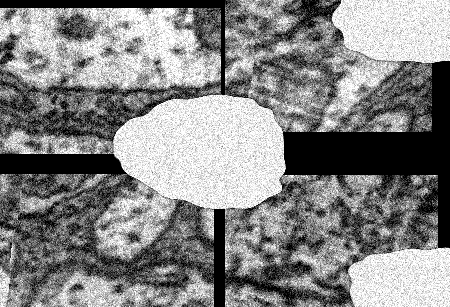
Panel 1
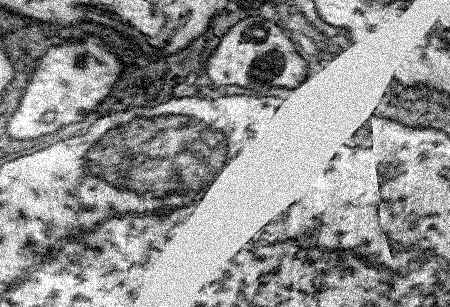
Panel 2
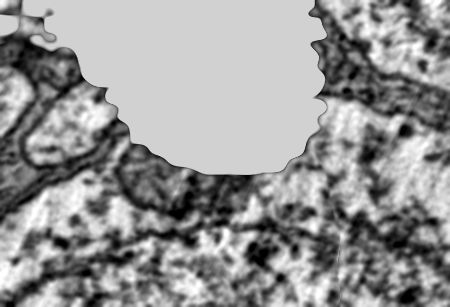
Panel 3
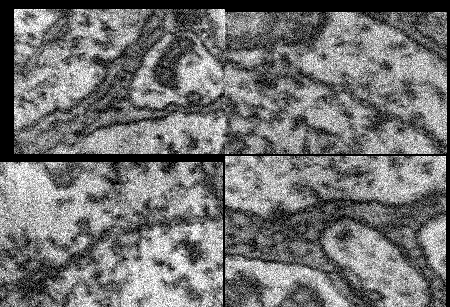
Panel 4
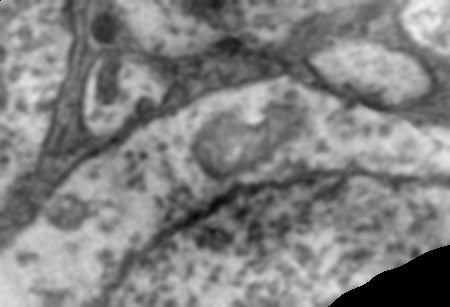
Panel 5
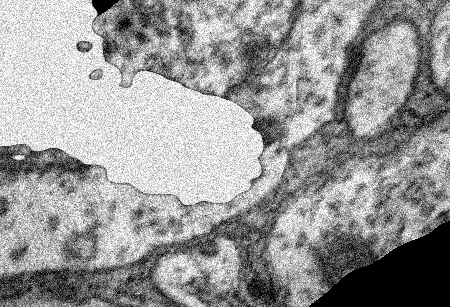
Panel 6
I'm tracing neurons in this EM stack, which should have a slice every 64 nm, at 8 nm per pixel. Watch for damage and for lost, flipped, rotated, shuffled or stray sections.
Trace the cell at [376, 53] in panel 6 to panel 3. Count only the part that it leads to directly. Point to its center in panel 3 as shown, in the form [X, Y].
[69, 129]

